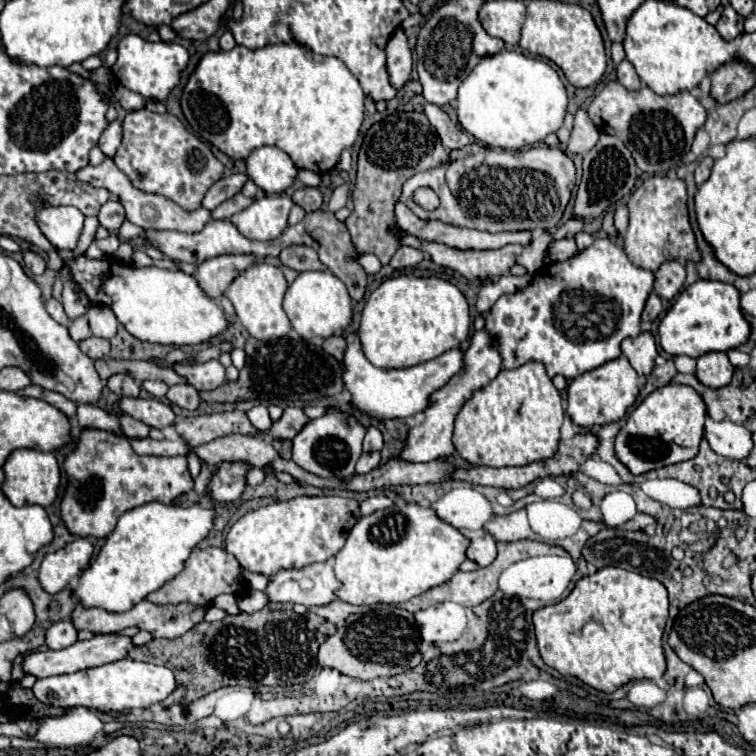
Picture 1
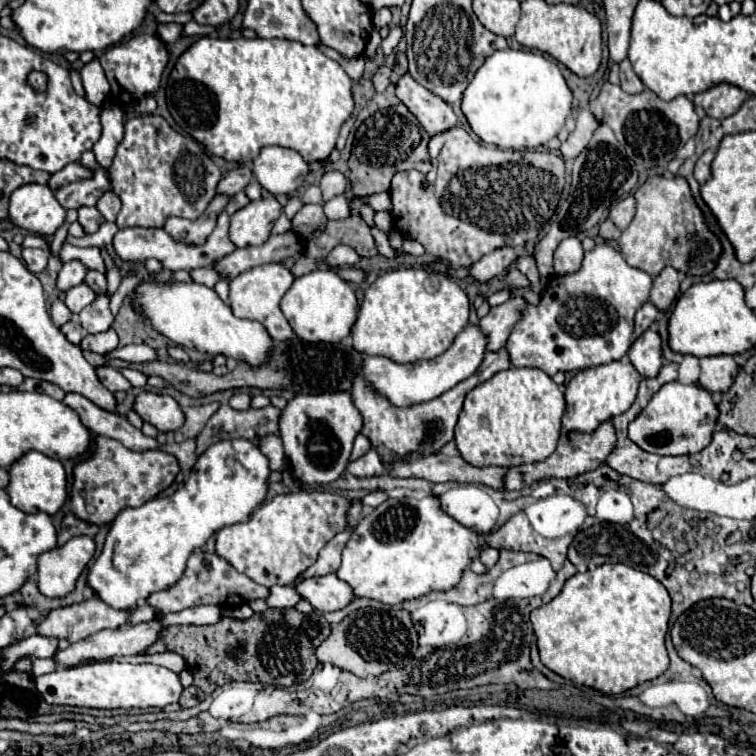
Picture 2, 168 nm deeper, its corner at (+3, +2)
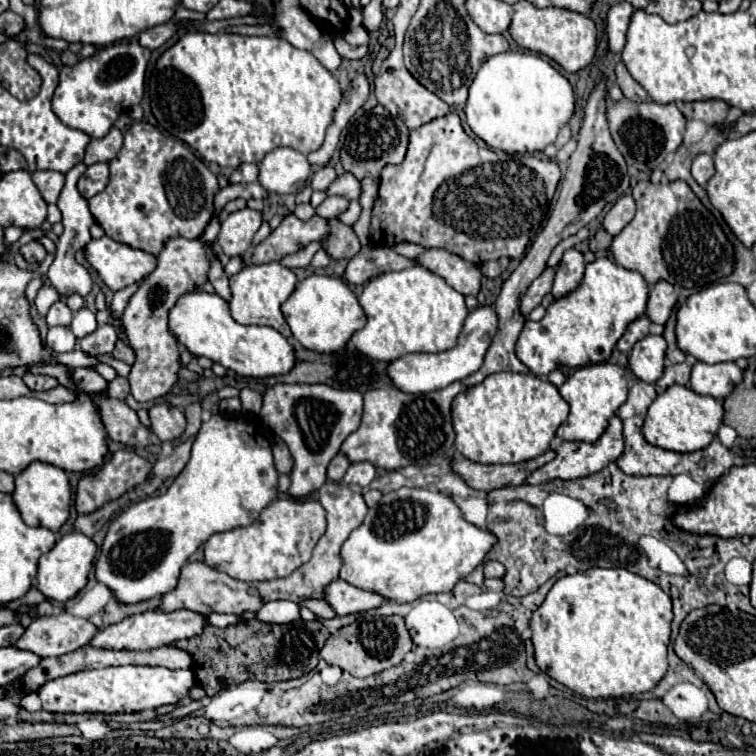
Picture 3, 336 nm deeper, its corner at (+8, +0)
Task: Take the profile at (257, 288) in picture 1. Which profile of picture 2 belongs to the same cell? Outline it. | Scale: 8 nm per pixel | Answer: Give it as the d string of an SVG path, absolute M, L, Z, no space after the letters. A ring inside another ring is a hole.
M263 264L263 266L251 268L251 270L235 276L229 282L229 286L231 286L229 306L237 318L261 322L273 340L289 340L293 336L293 328L289 326L283 312L279 310L279 302L281 302L283 294L291 288L293 280L295 280L295 276L283 264Z

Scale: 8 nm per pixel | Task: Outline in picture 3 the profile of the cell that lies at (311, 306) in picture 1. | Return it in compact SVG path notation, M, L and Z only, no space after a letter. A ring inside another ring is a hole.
M308 276L296 284L290 298L282 304L282 314L292 330L292 336L308 350L336 352L346 346L350 336L366 324L366 316L352 290L332 276Z

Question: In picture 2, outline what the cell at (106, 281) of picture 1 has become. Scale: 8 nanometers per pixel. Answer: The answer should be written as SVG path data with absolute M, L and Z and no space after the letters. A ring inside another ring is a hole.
M145 282L135 288L133 302L157 332L165 334L179 346L193 348L211 356L223 354L225 358L249 362L249 366L261 366L261 362L269 358L269 350L273 350L273 338L269 336L265 326L261 326L259 322L235 318L231 308L217 296L217 292L203 284Z

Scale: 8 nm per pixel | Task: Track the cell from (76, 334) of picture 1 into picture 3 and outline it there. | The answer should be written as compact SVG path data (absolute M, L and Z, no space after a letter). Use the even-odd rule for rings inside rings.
M54 326L48 330L46 344L52 352L70 352L76 348L76 336L68 326Z

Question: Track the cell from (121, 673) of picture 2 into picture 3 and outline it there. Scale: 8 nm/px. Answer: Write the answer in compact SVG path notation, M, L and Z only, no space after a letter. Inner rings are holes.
M114 666L100 670L82 670L56 680L48 680L38 688L42 708L48 712L102 712L124 714L152 710L164 704L176 704L194 686L192 670L168 670L152 666Z

